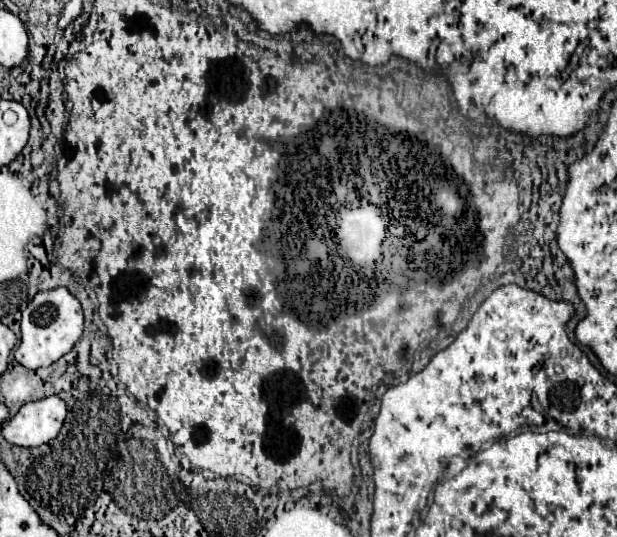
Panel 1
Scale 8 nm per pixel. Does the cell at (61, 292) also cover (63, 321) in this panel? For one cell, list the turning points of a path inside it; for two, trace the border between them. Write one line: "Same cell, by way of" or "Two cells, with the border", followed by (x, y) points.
Same cell, by way of (64, 307)

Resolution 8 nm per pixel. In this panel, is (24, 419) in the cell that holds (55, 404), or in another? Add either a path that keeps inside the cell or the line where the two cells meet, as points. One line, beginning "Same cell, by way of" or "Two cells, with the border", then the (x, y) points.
Same cell, by way of (37, 407)

